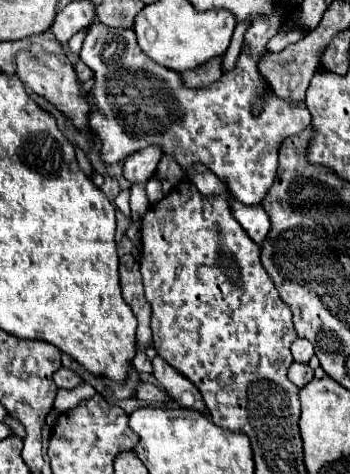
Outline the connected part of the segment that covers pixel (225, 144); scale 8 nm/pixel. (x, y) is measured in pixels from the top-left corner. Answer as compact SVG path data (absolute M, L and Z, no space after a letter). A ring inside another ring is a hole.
M93 23L93 27L89 27L87 31L79 57L93 71L95 79L87 103L89 129L101 141L101 161L105 165L117 165L133 153L157 145L161 147L163 155L171 155L183 169L191 169L195 165L211 169L227 185L237 201L245 205L261 203L261 199L273 185L281 143L311 125L311 113L303 101L287 101L277 97L273 89L265 89L267 81L259 71L259 61L263 55L269 53L267 41L271 37L273 27L269 27L269 23L253 23L245 33L243 49L239 53L235 69L223 73L221 79L217 83L211 83L209 87L189 89L177 71L153 63L153 59L149 59L141 51L133 29L115 29L103 23ZM257 103L261 105L259 115L253 113Z

